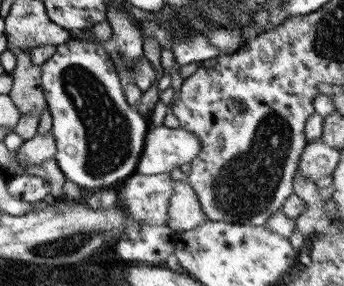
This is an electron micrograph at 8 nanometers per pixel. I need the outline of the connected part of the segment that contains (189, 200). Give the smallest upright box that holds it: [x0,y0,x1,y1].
[166,181,208,232]

